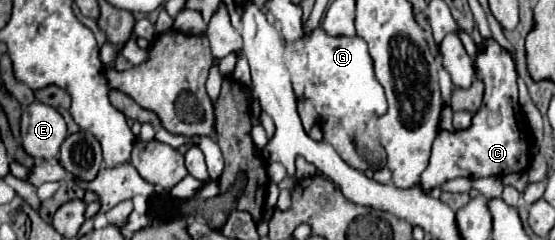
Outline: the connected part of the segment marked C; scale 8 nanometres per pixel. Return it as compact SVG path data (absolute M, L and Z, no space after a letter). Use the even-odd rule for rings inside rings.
M495 39L483 41L485 51L479 53L475 61L477 77L485 83L485 97L483 105L473 117L473 123L465 131L447 133L441 131L433 143L431 159L427 169L421 173L421 191L425 195L431 193L431 189L441 187L445 181L455 177L491 177L491 175L509 175L525 171L531 163L531 151L529 141L525 135L523 117L519 113L519 101L517 101L517 71L511 55L497 45Z

